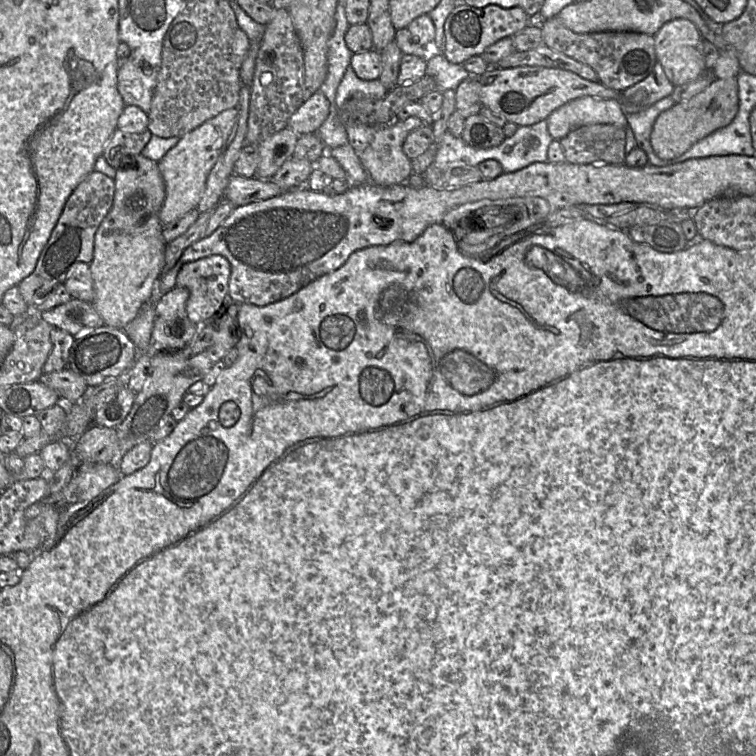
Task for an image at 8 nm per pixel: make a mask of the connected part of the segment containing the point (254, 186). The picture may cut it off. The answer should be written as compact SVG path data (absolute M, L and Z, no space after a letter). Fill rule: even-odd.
M232 176L224 191L224 199L237 207L267 200L283 192L285 191L271 180L262 180L257 177Z

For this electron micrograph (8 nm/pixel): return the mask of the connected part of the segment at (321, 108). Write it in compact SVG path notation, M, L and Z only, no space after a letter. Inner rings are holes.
M317 91L291 116L287 127L298 136L315 133L328 117L329 108L328 99Z

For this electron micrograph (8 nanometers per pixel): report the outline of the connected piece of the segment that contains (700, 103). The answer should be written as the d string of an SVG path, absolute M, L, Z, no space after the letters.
M736 77L714 79L695 96L675 103L660 113L653 124L650 143L661 159L673 159L690 149L696 142L714 131L727 126L735 117L739 106Z

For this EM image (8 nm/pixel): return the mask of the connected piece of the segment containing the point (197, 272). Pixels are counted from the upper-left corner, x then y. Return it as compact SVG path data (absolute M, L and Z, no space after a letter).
M211 255L187 263L181 268L177 275L176 286L189 291L186 313L193 324L202 326L220 311L224 302L229 299L230 275L231 265L222 255Z

